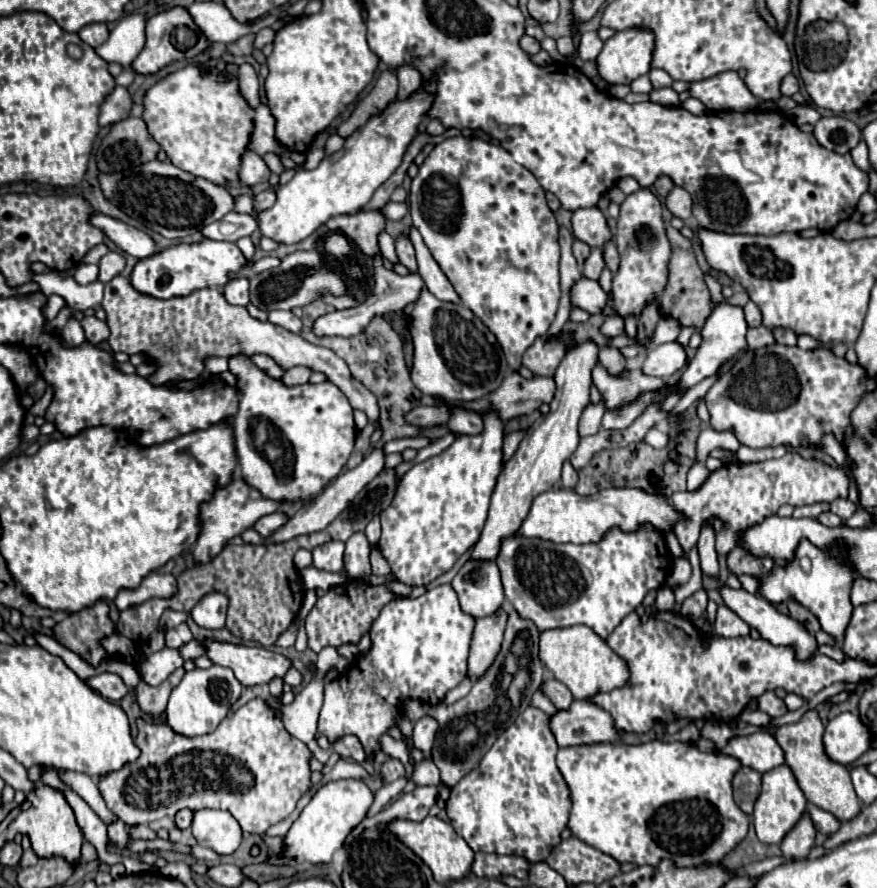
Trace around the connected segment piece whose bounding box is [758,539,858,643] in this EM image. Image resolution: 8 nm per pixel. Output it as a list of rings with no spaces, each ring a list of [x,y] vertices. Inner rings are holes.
[[[802,539],[796,547],[794,559],[788,565],[784,565],[784,567],[774,565],[770,575],[766,575],[766,579],[760,579],[758,593],[772,605],[782,603],[782,601],[790,601],[790,599],[798,601],[800,605],[804,605],[806,609],[810,609],[818,617],[818,621],[826,633],[830,633],[838,643],[842,643],[844,631],[846,631],[850,615],[852,615],[850,589],[852,589],[854,579],[858,577],[858,573],[846,561],[844,553],[846,553],[846,547],[840,543],[830,549],[820,549],[820,547],[814,547],[808,539]],[[802,557],[808,557],[812,561],[810,573],[804,573],[800,569]]]

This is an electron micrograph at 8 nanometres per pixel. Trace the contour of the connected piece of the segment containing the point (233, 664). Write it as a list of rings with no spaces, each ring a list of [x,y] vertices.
[[[206,641],[206,647],[212,663],[230,667],[244,687],[268,685],[276,677],[284,679],[286,671],[292,667],[288,657],[264,647],[244,647],[218,641]]]

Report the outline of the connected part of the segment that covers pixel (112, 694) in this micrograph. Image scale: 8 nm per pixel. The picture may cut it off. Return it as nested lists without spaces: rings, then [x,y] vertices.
[[[108,671],[88,677],[86,685],[110,701],[120,701],[128,693],[128,687],[124,685],[124,681],[116,673],[108,673]]]

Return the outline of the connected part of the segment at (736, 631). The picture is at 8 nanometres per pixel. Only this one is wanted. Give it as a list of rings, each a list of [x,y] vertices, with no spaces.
[[[726,605],[719,606],[715,616],[714,634],[721,637],[744,637],[750,627]]]

